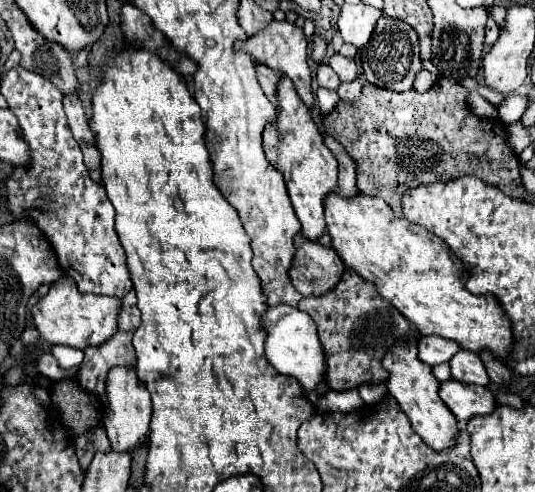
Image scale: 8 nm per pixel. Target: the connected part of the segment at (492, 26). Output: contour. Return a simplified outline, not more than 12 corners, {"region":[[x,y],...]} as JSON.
{"region":[[492,17],[486,25],[486,49],[498,39],[500,27]]}

